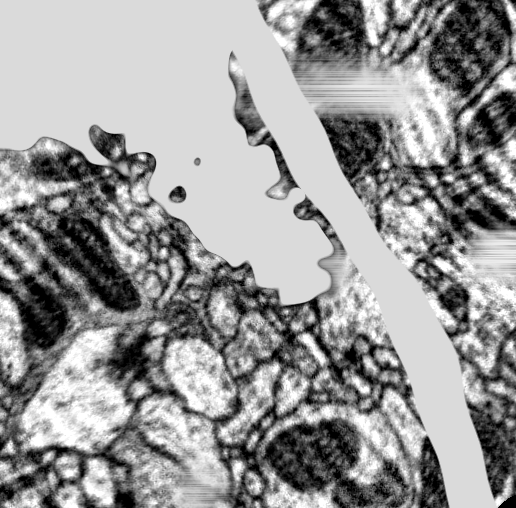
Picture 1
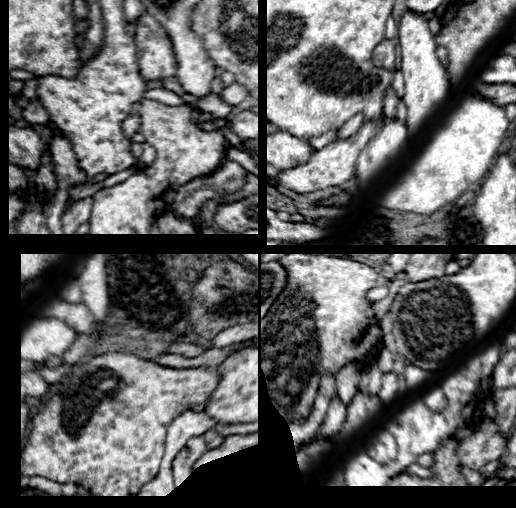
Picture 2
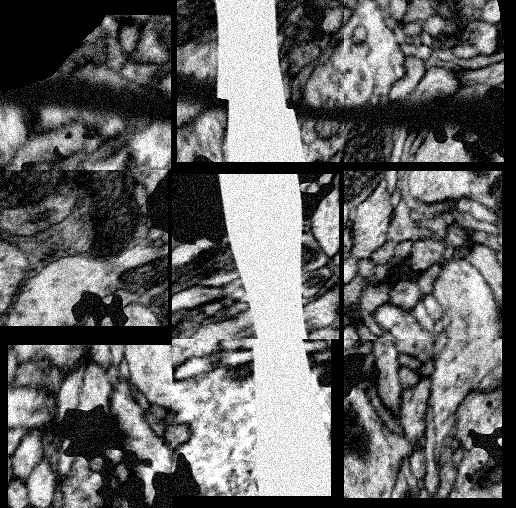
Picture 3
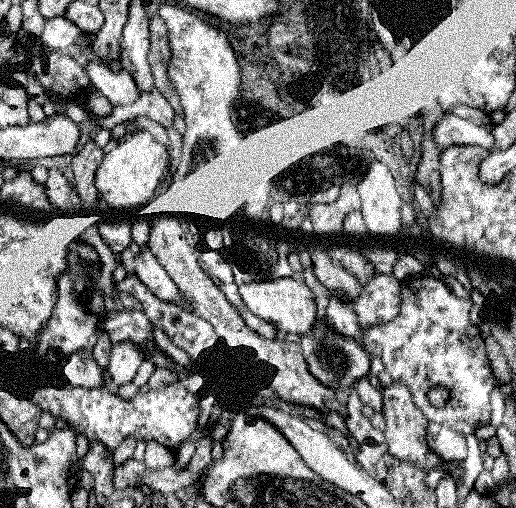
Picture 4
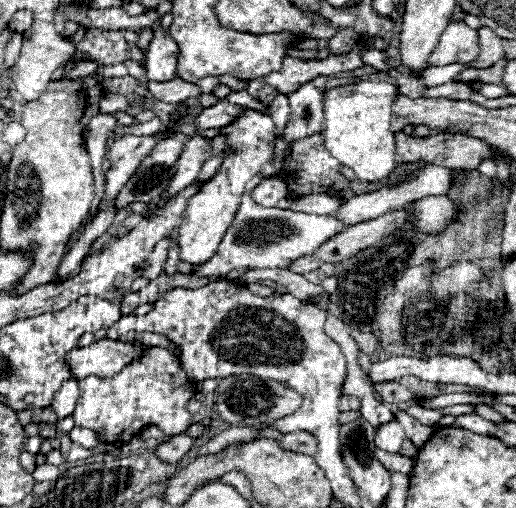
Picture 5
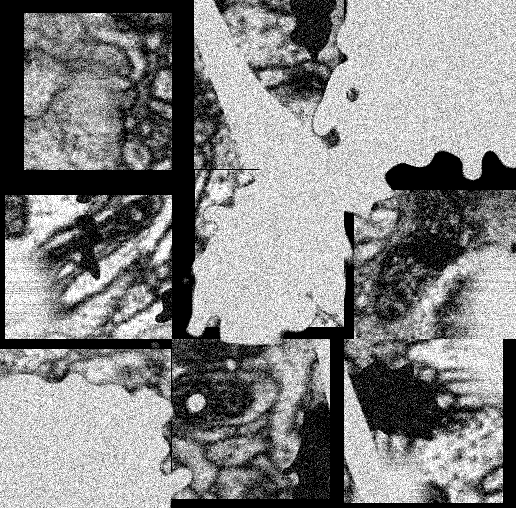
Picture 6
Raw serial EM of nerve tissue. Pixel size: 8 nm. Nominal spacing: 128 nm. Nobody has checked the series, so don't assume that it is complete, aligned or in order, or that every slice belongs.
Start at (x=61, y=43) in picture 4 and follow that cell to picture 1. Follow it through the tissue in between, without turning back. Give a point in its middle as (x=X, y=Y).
(x=99, y=486)

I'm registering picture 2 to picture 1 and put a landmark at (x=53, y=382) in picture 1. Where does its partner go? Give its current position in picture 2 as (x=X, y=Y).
(x=468, y=170)

